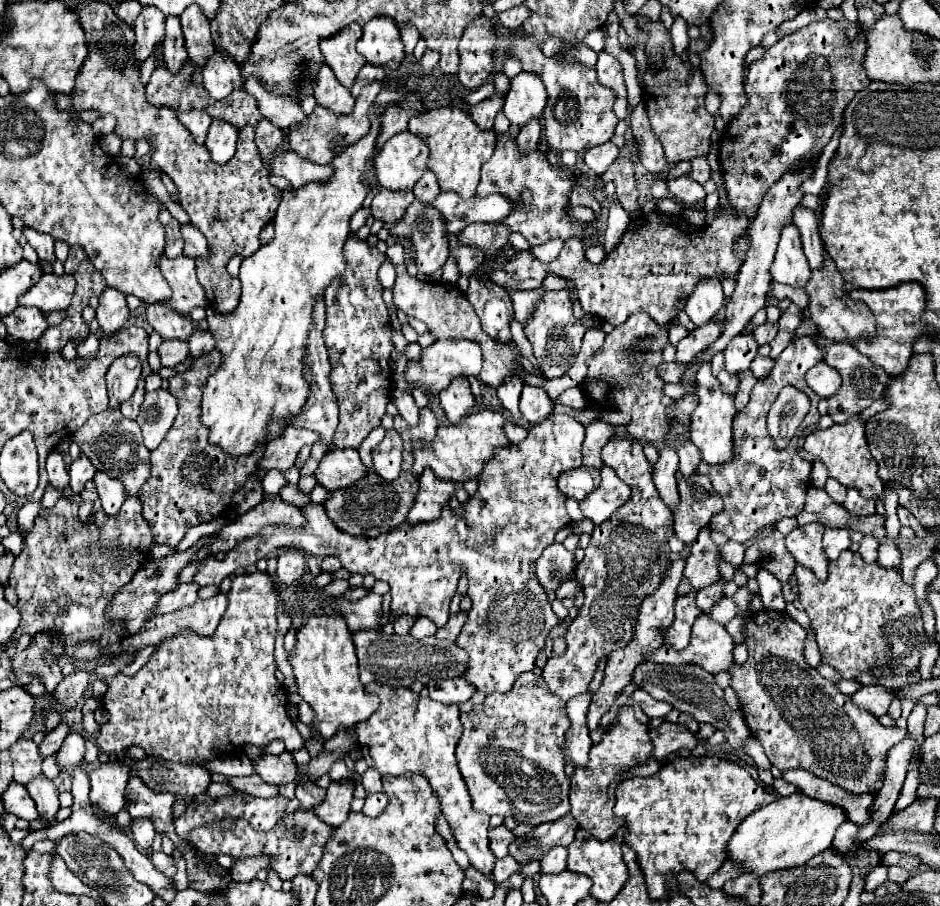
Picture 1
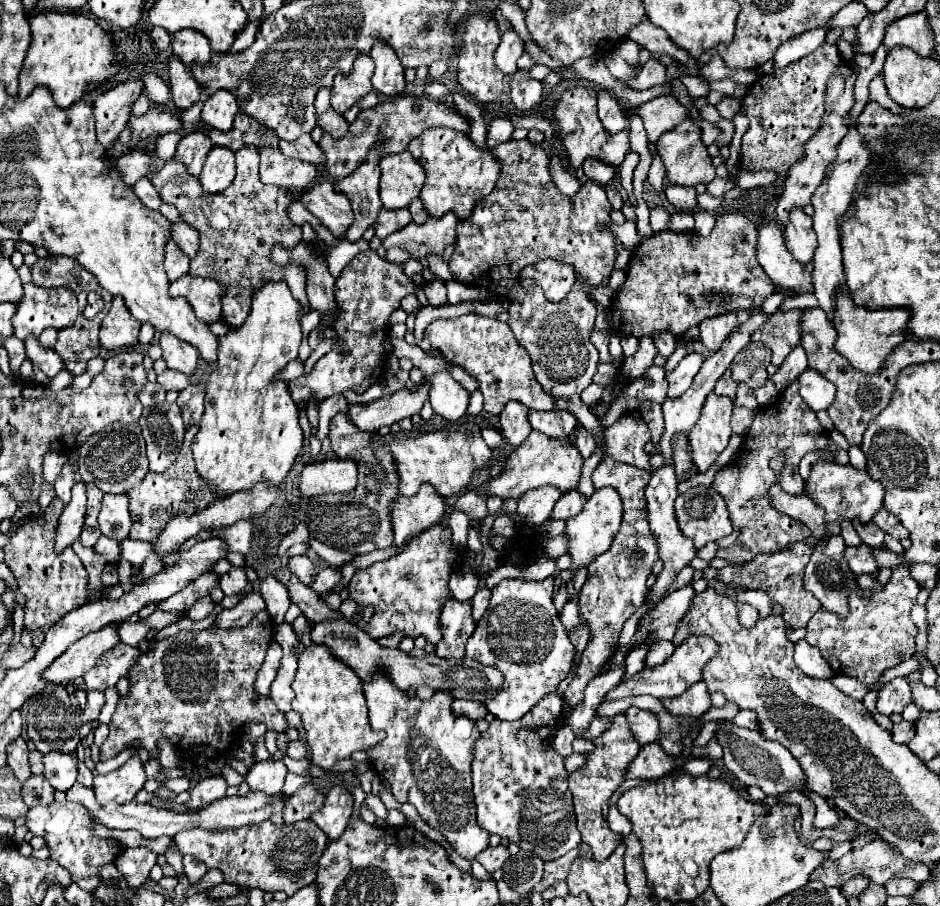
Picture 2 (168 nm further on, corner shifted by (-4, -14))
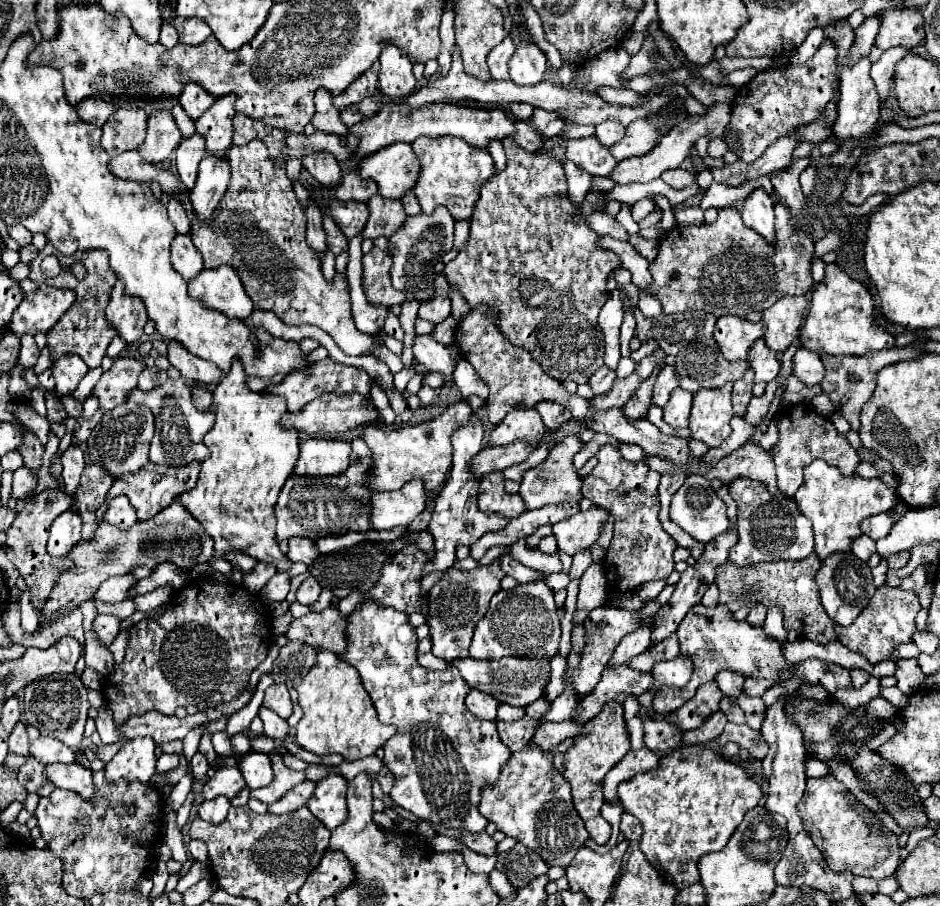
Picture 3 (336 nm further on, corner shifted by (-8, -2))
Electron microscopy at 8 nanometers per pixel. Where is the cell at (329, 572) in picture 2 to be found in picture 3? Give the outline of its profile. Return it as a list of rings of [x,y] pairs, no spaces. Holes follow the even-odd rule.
[[[308,576],[308,578],[300,584],[300,588],[298,588],[298,592],[296,592],[296,600],[302,602],[302,604],[314,604],[314,602],[318,600],[320,592],[322,592],[322,584],[320,584],[314,576]]]

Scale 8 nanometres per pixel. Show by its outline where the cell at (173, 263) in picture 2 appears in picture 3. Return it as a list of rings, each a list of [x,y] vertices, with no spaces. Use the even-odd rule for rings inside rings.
[[[176,234],[176,238],[172,240],[172,266],[176,272],[180,272],[180,276],[184,280],[190,280],[194,278],[202,268],[202,256],[200,252],[196,250],[196,246],[192,244],[192,238],[190,234]]]

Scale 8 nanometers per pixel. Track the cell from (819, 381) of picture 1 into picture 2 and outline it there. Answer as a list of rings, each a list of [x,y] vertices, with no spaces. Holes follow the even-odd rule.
[[[806,368],[800,376],[800,396],[804,398],[804,402],[814,410],[828,410],[828,406],[834,402],[836,396],[836,386],[832,382],[828,382],[822,374],[816,374],[816,370]]]

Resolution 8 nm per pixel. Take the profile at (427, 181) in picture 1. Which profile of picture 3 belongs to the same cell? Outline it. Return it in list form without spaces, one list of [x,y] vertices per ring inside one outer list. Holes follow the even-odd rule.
[[[408,192],[408,194],[402,198],[402,204],[404,204],[404,210],[406,210],[408,216],[412,216],[412,214],[420,214],[420,212],[422,212],[422,208],[420,208],[420,204],[418,204],[414,192]]]

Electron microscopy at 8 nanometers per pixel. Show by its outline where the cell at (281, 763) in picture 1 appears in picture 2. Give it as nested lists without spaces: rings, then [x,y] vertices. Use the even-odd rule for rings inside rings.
[[[268,760],[268,762],[256,762],[250,772],[246,774],[246,784],[252,792],[264,792],[264,794],[280,794],[286,778],[286,766],[280,766],[280,760]]]

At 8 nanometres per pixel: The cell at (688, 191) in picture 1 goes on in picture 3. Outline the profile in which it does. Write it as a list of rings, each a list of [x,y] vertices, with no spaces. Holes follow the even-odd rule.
[[[676,168],[676,170],[666,170],[662,176],[660,176],[666,184],[670,184],[672,188],[686,188],[690,184],[696,182],[694,174],[684,170],[684,168]]]

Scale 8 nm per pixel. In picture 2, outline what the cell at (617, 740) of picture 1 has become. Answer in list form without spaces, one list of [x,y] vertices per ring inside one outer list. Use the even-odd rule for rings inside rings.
[[[616,714],[610,722],[610,728],[594,738],[594,750],[586,756],[586,762],[568,776],[568,788],[574,798],[574,810],[576,810],[576,822],[578,830],[582,834],[582,842],[590,846],[596,860],[606,860],[614,848],[622,842],[618,834],[614,834],[608,828],[608,798],[610,794],[624,782],[624,770],[628,764],[636,758],[640,746],[636,738],[632,736],[624,714]]]

